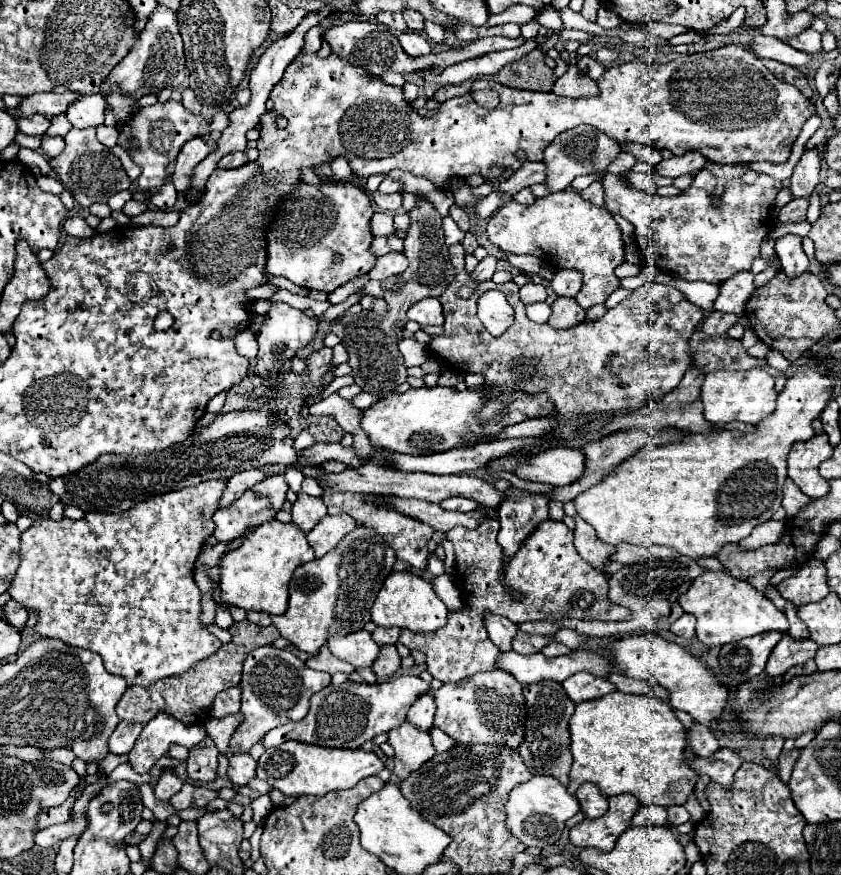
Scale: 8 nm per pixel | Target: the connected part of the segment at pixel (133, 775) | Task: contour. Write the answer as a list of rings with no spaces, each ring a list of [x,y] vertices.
[[[123,763],[116,767],[110,774],[108,774],[106,786],[120,780],[128,780],[135,783],[144,784],[149,783],[150,779],[151,779],[150,771],[140,775],[136,773],[128,763]]]

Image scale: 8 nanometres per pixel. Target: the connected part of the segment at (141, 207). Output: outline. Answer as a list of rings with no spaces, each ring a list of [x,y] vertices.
[[[129,199],[129,201],[125,203],[125,207],[123,207],[123,213],[129,215],[129,217],[135,217],[135,215],[147,211],[147,209],[149,209],[147,203],[139,203],[139,201],[135,201],[135,199]]]

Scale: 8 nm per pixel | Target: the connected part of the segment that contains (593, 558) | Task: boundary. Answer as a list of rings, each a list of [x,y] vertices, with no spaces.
[[[575,515],[575,523],[577,523],[575,525],[575,547],[577,547],[579,555],[585,561],[589,561],[593,567],[603,571],[603,565],[615,547],[611,547],[609,543],[603,543],[595,535],[595,529],[589,523],[585,523],[579,515]]]

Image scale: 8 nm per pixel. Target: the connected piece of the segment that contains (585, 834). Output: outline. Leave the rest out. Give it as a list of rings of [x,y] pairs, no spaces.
[[[631,793],[609,797],[609,809],[599,819],[585,819],[569,831],[569,839],[579,847],[597,847],[601,851],[611,851],[619,835],[629,827],[639,801]]]

